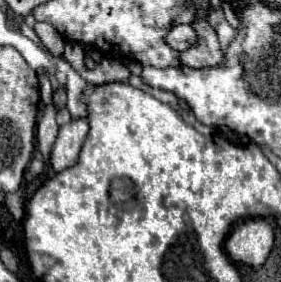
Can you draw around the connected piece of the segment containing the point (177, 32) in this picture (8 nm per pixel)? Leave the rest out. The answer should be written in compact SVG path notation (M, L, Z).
M174 25L166 37L168 45L176 51L186 51L198 41L198 33L192 25Z

